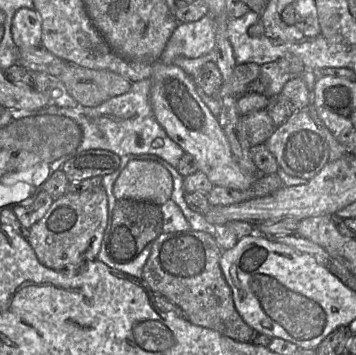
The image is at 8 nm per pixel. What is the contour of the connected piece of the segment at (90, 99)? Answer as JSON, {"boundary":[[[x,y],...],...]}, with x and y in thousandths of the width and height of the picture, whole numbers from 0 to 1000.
{"boundary":[[[185,180],[166,220],[191,262],[233,301],[267,301],[351,265],[371,239],[371,231],[329,206],[208,180]]]}

